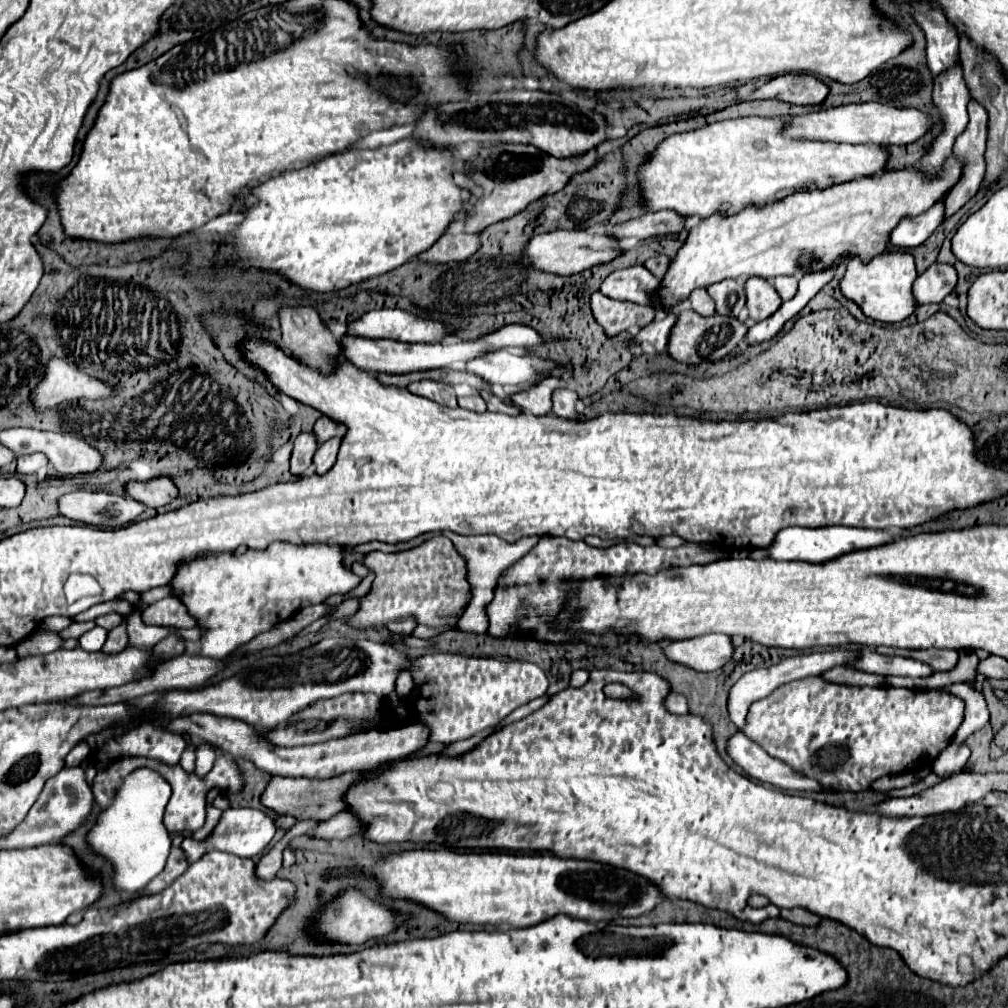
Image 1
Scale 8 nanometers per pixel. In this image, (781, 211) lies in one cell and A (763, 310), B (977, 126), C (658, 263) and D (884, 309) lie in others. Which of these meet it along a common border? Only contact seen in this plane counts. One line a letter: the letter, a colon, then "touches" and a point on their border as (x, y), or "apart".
A: touches (759, 276)
B: touches (960, 170)
C: touches (667, 270)
D: touches (868, 259)

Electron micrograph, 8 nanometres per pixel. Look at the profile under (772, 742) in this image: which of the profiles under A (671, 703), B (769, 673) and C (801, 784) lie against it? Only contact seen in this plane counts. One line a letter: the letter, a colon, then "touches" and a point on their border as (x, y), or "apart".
A: apart
B: touches (772, 692)
C: touches (781, 760)

